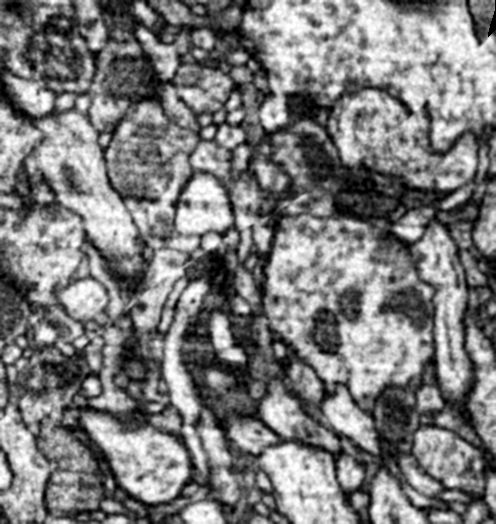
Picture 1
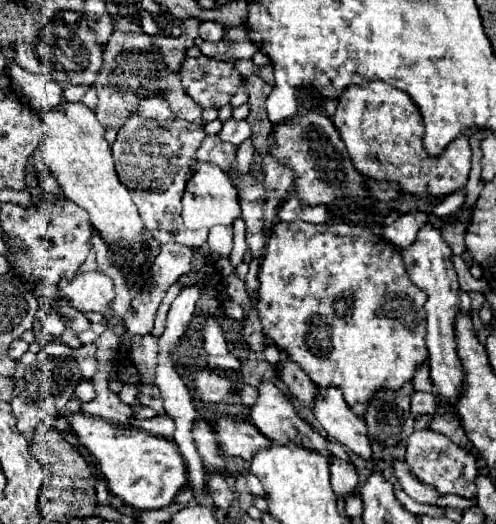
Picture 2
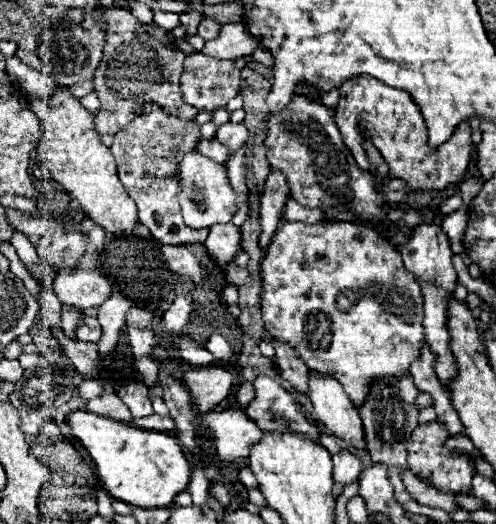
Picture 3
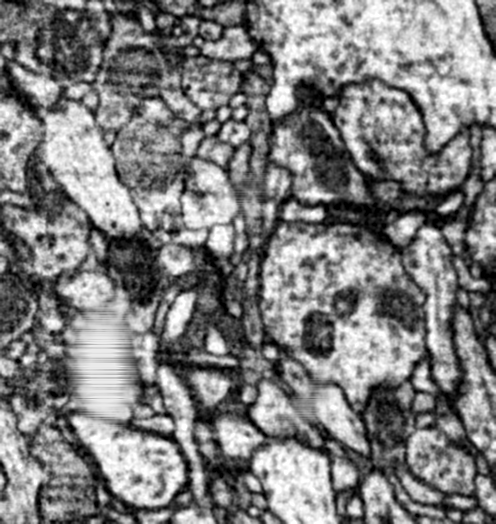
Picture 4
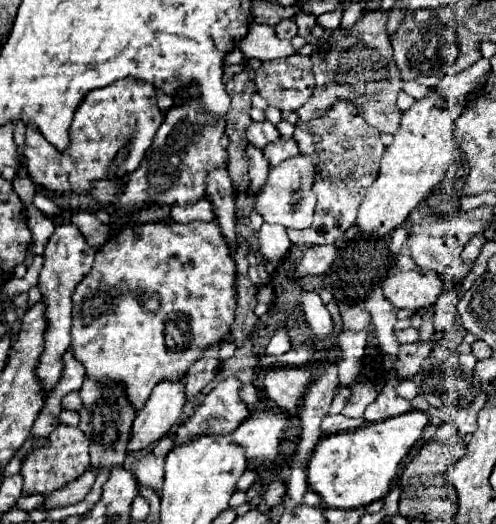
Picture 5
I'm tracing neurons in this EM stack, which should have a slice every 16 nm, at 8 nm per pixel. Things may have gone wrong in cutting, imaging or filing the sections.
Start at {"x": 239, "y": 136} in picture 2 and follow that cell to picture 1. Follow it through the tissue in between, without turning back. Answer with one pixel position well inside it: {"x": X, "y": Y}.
{"x": 228, "y": 136}

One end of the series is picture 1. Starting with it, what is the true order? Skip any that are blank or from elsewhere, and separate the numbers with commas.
1, 2, 4, 5, 3

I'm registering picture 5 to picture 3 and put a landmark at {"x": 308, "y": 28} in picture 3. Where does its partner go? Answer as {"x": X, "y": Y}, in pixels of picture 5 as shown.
{"x": 187, "y": 28}

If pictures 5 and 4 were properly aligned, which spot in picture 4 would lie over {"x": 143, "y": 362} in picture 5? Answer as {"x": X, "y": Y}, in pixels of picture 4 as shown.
{"x": 352, "y": 362}

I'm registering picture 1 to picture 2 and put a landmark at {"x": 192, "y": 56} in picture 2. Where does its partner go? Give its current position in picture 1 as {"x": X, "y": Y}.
{"x": 185, "y": 62}

